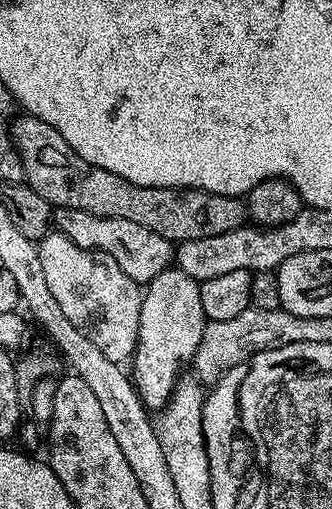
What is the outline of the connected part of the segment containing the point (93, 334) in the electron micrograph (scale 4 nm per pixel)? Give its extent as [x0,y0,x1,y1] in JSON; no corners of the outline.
[37,230,141,364]

